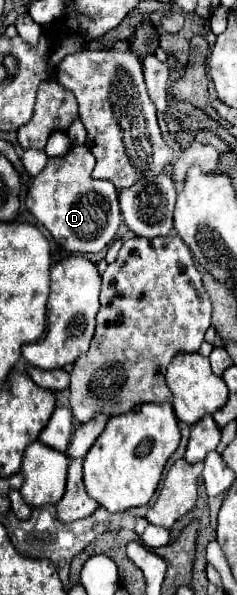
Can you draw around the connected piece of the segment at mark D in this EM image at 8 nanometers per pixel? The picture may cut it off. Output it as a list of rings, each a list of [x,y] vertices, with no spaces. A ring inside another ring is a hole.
[[[73,146],[71,152],[63,160],[47,160],[45,170],[41,170],[41,174],[37,178],[33,178],[33,182],[29,184],[29,192],[27,192],[27,200],[25,200],[27,210],[51,232],[53,240],[67,252],[87,254],[87,252],[99,252],[99,250],[107,248],[113,242],[115,232],[121,222],[121,210],[119,210],[115,186],[107,180],[93,180],[91,178],[93,166],[95,166],[95,158],[91,156],[89,148]]]

